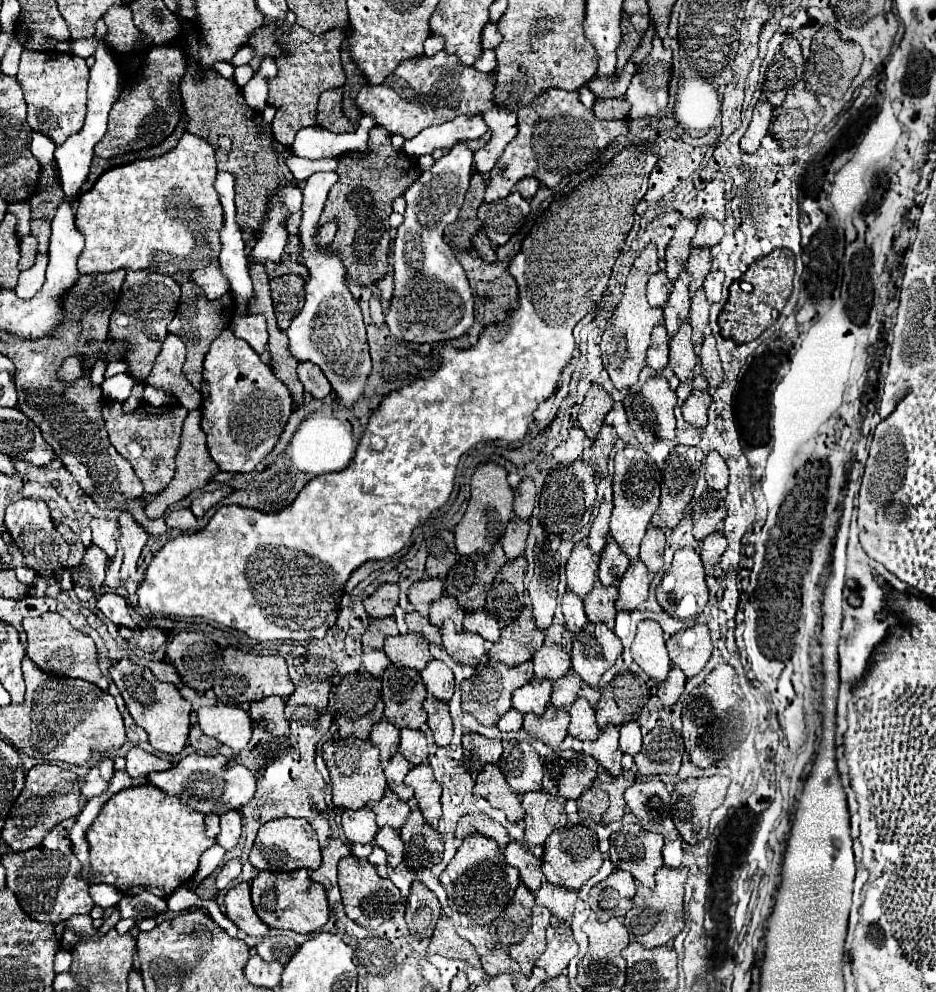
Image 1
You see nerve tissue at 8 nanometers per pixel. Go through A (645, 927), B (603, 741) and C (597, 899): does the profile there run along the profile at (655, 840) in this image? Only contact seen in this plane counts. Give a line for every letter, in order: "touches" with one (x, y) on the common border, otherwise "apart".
A: touches (654, 880)
B: apart
C: touches (633, 878)

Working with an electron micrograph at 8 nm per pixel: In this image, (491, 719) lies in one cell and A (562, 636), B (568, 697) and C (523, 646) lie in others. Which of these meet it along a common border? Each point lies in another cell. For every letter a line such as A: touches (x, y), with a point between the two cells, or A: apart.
A: touches (533, 669)
B: apart
C: touches (507, 664)

